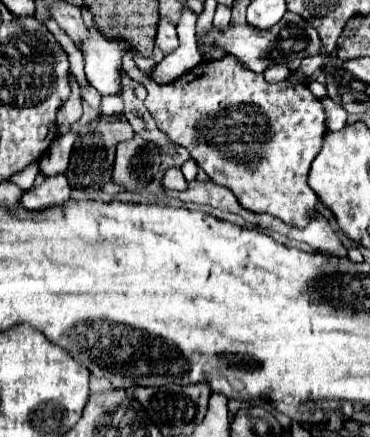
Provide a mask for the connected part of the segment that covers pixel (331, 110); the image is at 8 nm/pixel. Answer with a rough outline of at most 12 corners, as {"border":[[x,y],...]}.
{"border":[[330,97],[320,103],[326,115],[326,131],[340,131],[346,125],[342,111]]}

